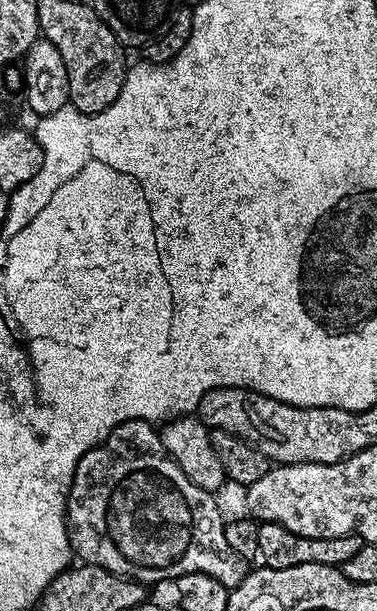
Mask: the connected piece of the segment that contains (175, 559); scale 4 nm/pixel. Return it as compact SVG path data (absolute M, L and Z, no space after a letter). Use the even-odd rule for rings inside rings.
M129 420L118 426L100 446L95 446L89 452L85 452L85 456L77 464L77 472L73 476L71 491L67 497L67 535L80 563L88 566L100 566L123 578L132 578L135 582L152 584L151 582L163 582L166 578L174 580L189 572L201 572L205 576L213 576L217 580L221 580L221 584L225 584L228 588L234 588L248 574L249 566L241 556L229 548L229 544L223 539L225 517L223 518L223 514L214 500L211 492L202 490L193 480L186 478L184 472L165 448L160 431L152 423L143 420Z

